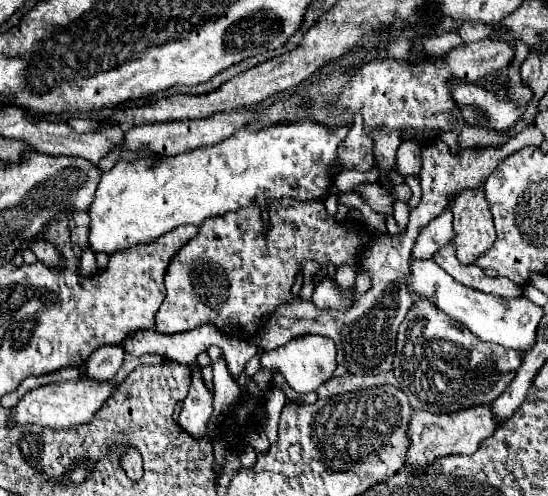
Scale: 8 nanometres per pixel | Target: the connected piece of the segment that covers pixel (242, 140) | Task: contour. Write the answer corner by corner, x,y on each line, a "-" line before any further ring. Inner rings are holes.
305,102
307,116
297,116
295,120
283,120
269,128
261,128
259,132
249,132
249,128
241,128
223,140
221,144
213,144
209,148
197,148
193,152
185,152
179,156
143,156
135,160
119,158
115,166
101,176
99,188
95,192
95,200
89,206
91,226
89,226
89,248
93,252
113,254
115,250
131,248
137,244
149,244
157,240
161,234
181,226
193,224
201,226
203,220
221,216
225,212
233,212
237,208
245,208
251,202
267,214
269,200
317,200
325,202
329,196
329,188
335,178
337,164
337,148
351,132
353,124
345,126
329,126
323,122
315,122
311,118
311,102

